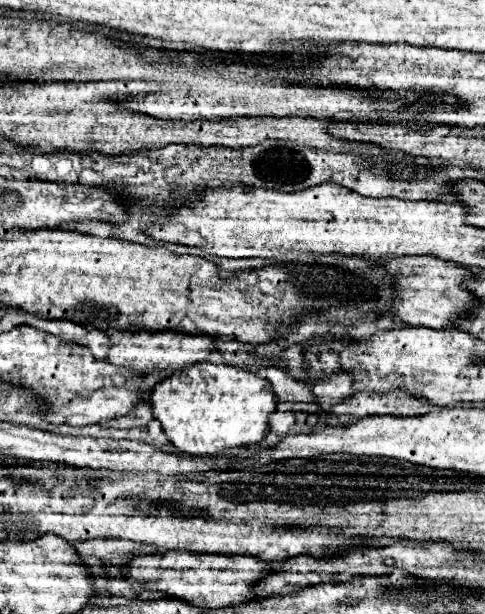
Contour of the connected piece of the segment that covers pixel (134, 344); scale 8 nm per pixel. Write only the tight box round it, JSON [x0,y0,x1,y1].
[107,330,217,372]

